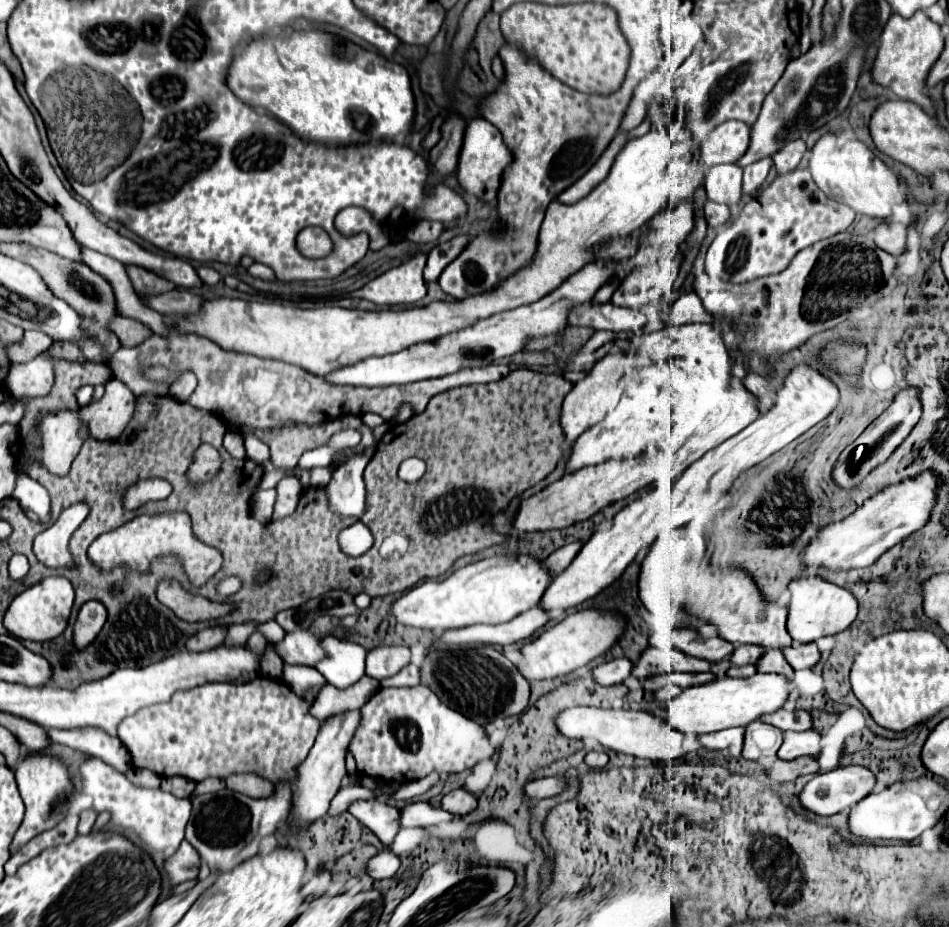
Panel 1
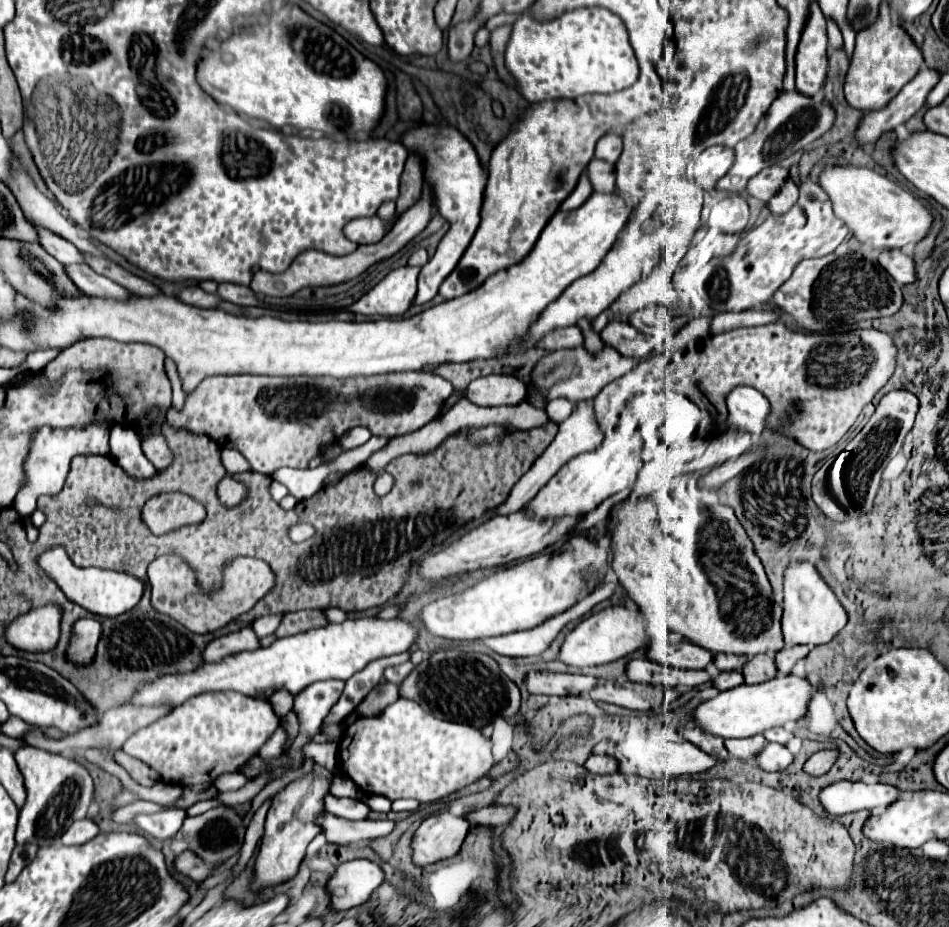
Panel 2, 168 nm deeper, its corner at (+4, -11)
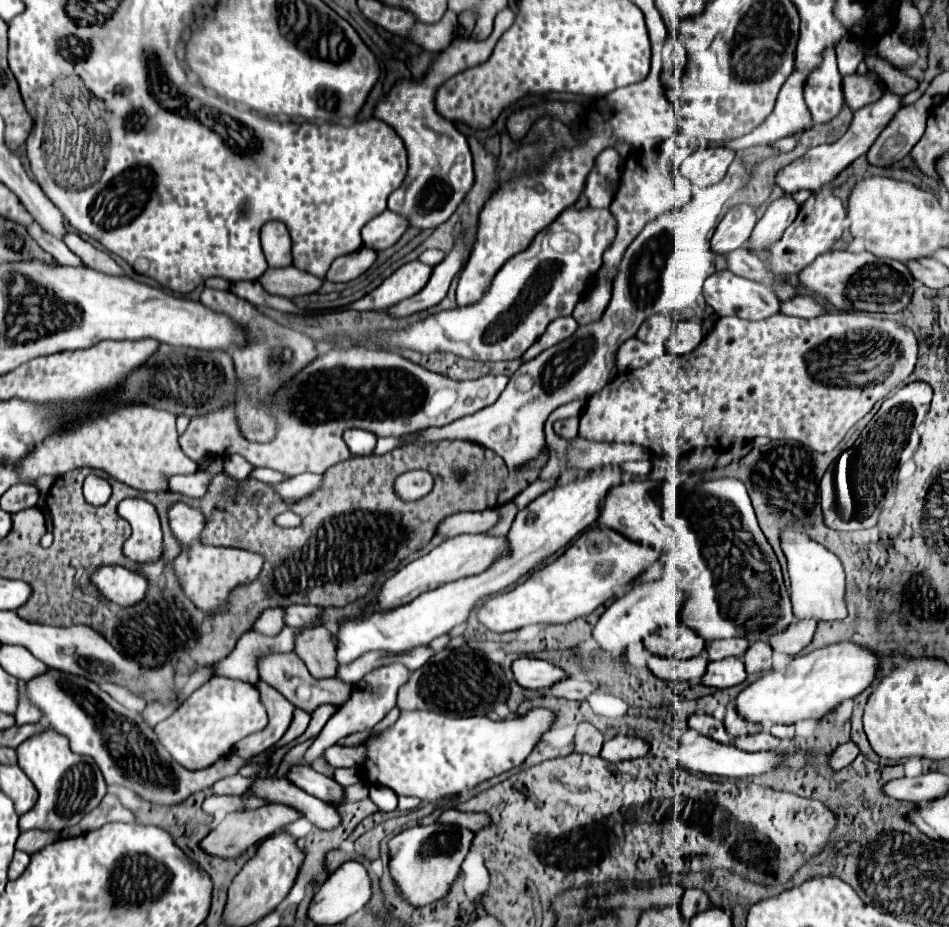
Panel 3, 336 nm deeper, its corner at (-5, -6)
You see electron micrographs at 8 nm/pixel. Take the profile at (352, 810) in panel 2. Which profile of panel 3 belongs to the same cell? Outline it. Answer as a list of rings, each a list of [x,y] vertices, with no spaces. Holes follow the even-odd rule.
[[[293,766],[287,774],[287,778],[297,784],[301,790],[307,794],[323,800],[323,802],[333,802],[339,804],[345,800],[345,788],[337,784],[333,778],[315,772],[309,766]]]

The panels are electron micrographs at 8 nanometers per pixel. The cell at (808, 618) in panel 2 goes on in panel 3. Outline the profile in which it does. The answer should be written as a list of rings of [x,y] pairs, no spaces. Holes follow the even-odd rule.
[[[785,532],[781,536],[781,548],[787,556],[789,578],[791,578],[791,602],[793,614],[797,620],[813,618],[817,622],[833,622],[847,618],[847,604],[845,604],[845,574],[841,560],[829,552],[825,546],[813,542],[809,536],[801,532]]]

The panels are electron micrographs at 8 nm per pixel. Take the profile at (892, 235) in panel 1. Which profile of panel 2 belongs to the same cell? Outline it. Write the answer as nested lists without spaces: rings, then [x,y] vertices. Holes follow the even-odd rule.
[[[892,249],[892,251],[884,251],[878,259],[878,263],[894,277],[894,281],[898,285],[910,285],[916,281],[916,267],[914,261],[904,255],[900,249]]]

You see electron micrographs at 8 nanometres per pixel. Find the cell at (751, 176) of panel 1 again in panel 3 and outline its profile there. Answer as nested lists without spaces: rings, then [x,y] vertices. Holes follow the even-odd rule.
[[[885,92],[881,100],[873,102],[873,104],[867,104],[865,108],[857,110],[855,112],[855,118],[849,126],[849,130],[843,134],[843,138],[839,138],[837,142],[833,144],[825,144],[825,146],[815,146],[811,148],[809,152],[805,152],[801,158],[793,160],[791,164],[787,164],[785,168],[781,168],[775,176],[775,182],[777,186],[785,192],[785,194],[793,194],[793,192],[799,192],[803,188],[809,188],[809,190],[817,190],[821,188],[823,184],[829,184],[843,168],[847,168],[853,160],[857,160],[861,154],[865,154],[873,142],[877,140],[877,136],[887,128],[887,124],[895,118],[895,114],[903,108],[903,96],[899,94],[893,94],[893,92]]]

